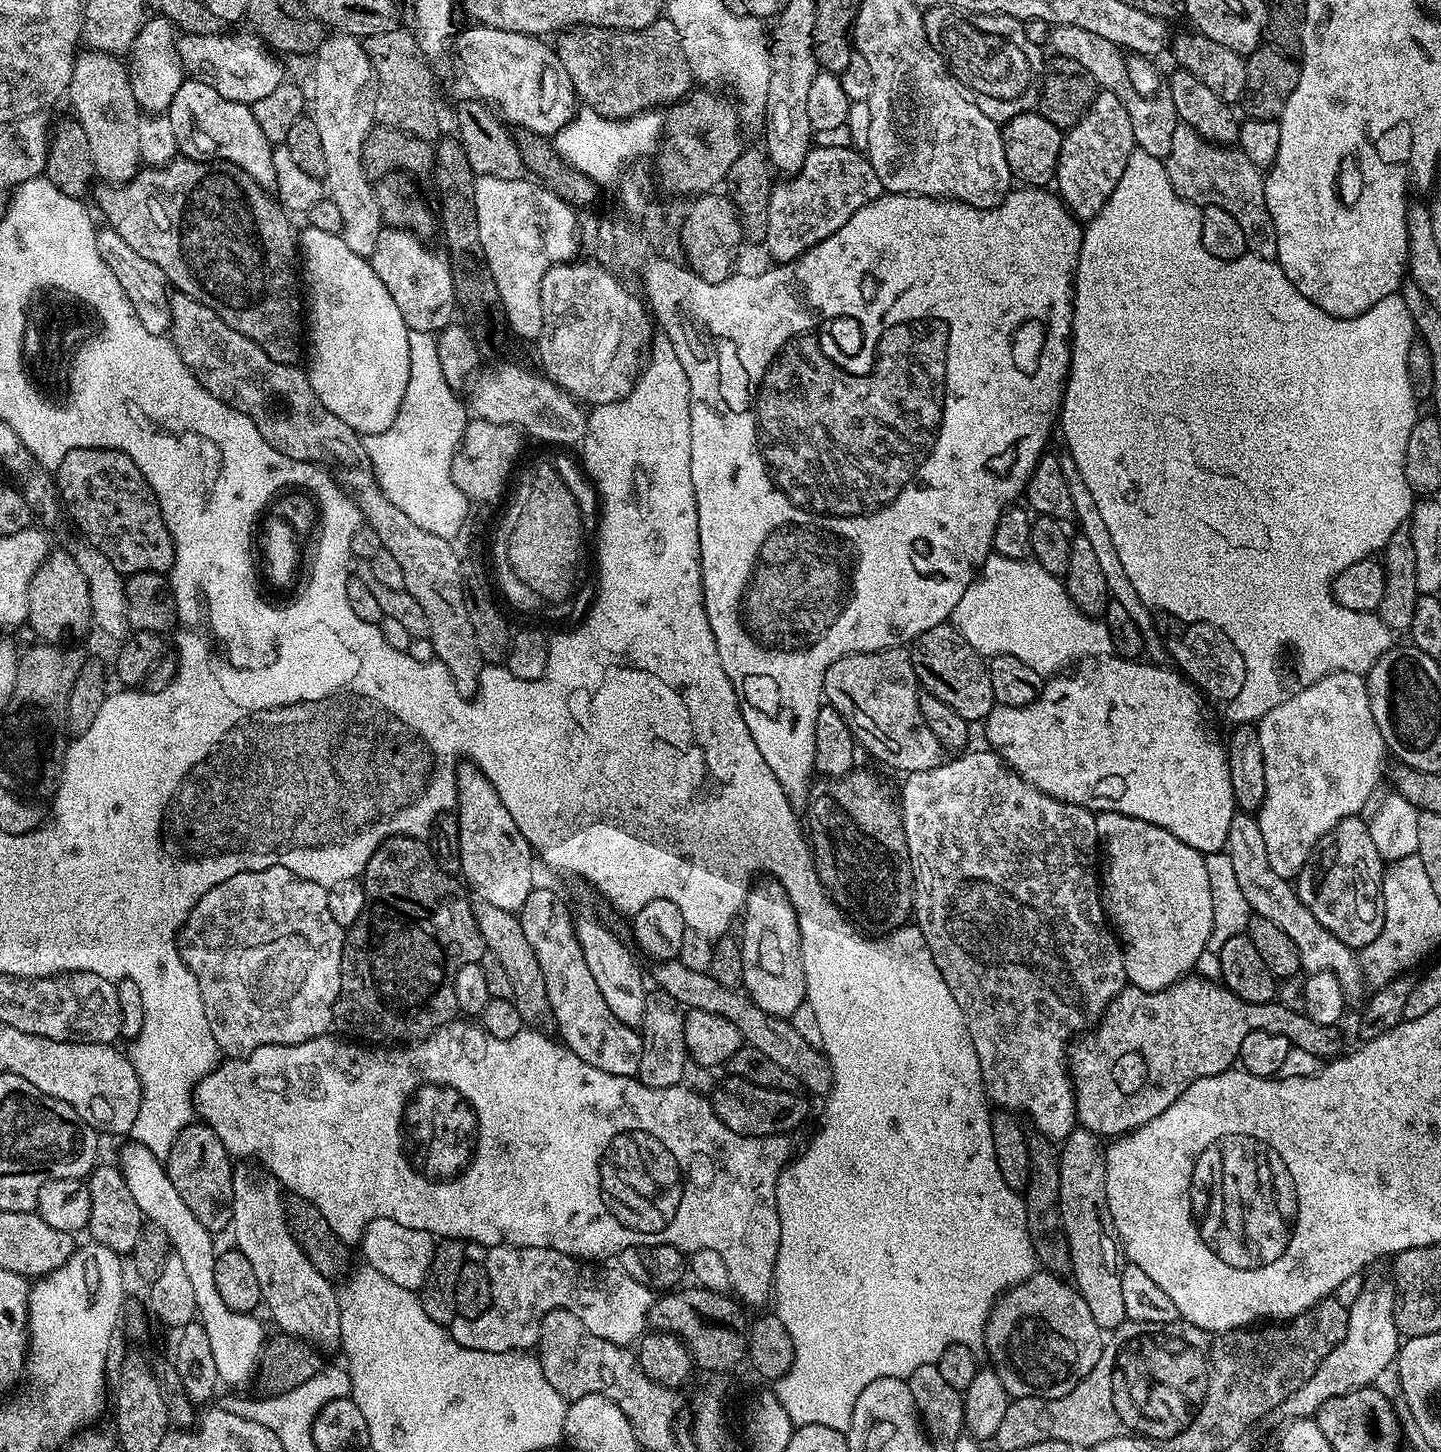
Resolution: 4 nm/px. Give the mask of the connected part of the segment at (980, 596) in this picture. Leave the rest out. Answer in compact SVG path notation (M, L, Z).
M989 556L966 594L962 594L958 606L954 606L950 620L981 656L1010 654L1045 678L1093 655L1093 621L1076 609L1063 579L1042 570L1042 566L1031 558Z

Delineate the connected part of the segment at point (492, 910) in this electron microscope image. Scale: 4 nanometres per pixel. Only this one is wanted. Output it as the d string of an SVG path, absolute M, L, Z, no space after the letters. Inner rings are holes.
M479 901L475 905L478 930L482 930L484 947L502 967L514 985L512 1001L518 1006L518 1014L522 1014L525 1025L532 1030L544 1030L553 1023L550 998L546 994L546 978L542 978L542 966L538 966L538 954L534 954L534 946L526 939L522 930L522 922L515 912L507 912L498 906L490 906L490 902Z

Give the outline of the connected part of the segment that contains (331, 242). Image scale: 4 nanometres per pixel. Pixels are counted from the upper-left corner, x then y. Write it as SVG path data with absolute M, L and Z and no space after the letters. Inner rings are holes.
M311 226L301 227L298 252L302 257L306 296L312 299L312 316L310 312L310 323L306 328L306 340L310 345L306 352L306 371L310 386L314 386L314 394L322 398L322 406L326 406L330 414L338 414L338 418L342 418L342 422L361 437L382 434L390 430L394 418L398 418L402 398L410 382L409 331L402 313L394 298L390 298L390 290L382 286L382 278L374 274L369 257L354 254L342 237Z

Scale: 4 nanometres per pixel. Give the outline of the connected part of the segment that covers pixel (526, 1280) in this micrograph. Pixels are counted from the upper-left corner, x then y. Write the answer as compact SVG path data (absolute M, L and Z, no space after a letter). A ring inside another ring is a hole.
M498 1244L488 1249L486 1263L492 1287L492 1304L478 1318L452 1321L450 1331L458 1346L483 1352L532 1350L540 1343L540 1323L550 1310L570 1310L598 1338L632 1346L645 1335L653 1289L630 1278L623 1268L597 1267L553 1248L516 1248ZM600 1268L600 1269L596 1269Z

